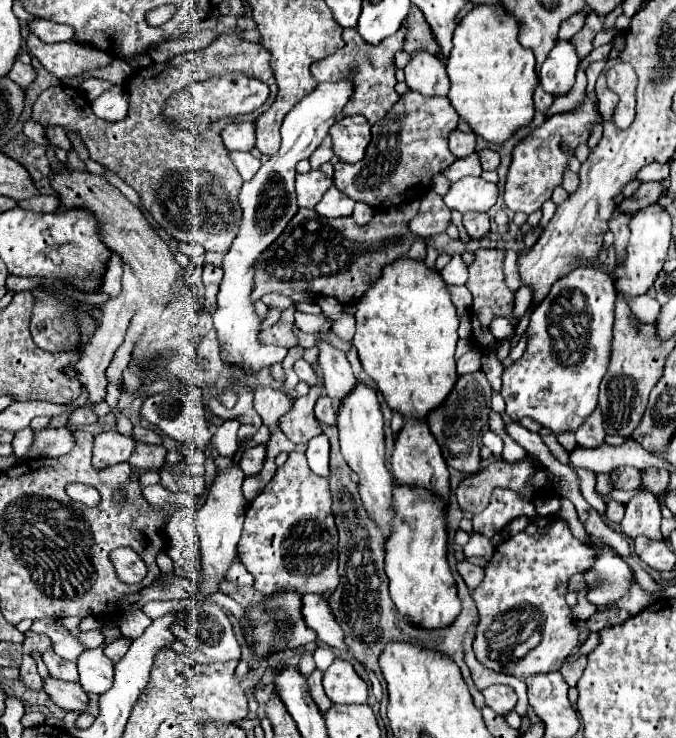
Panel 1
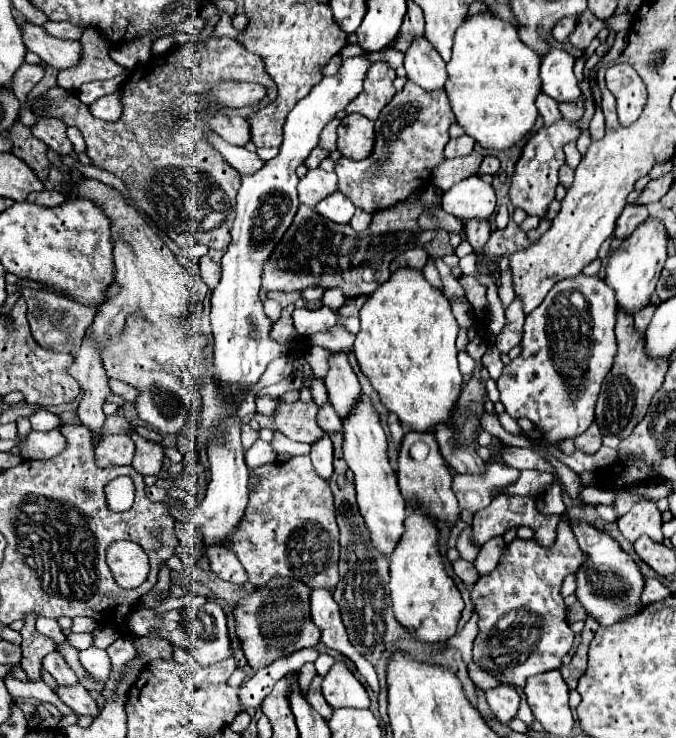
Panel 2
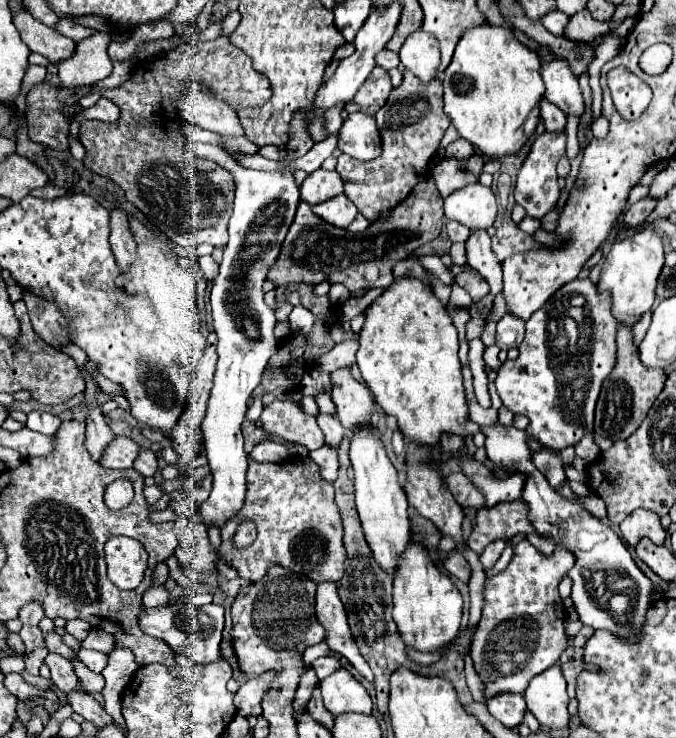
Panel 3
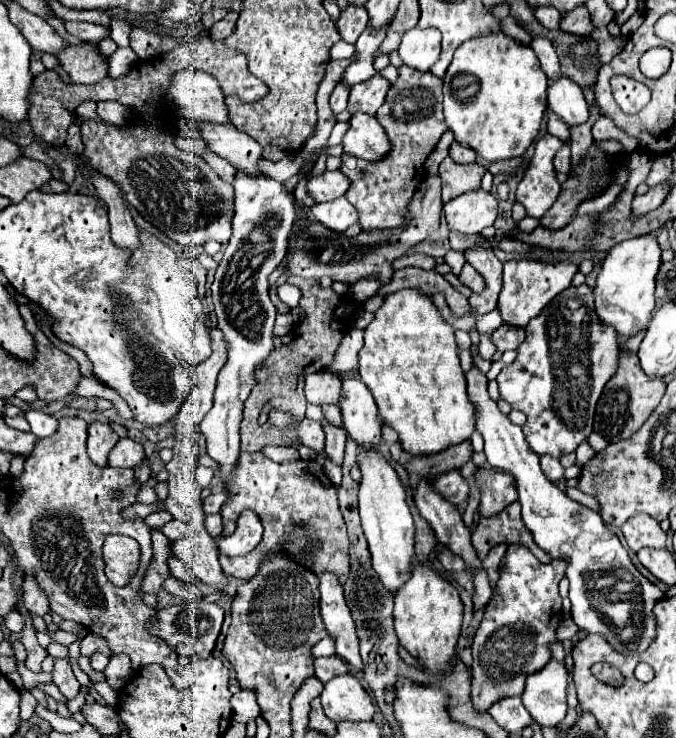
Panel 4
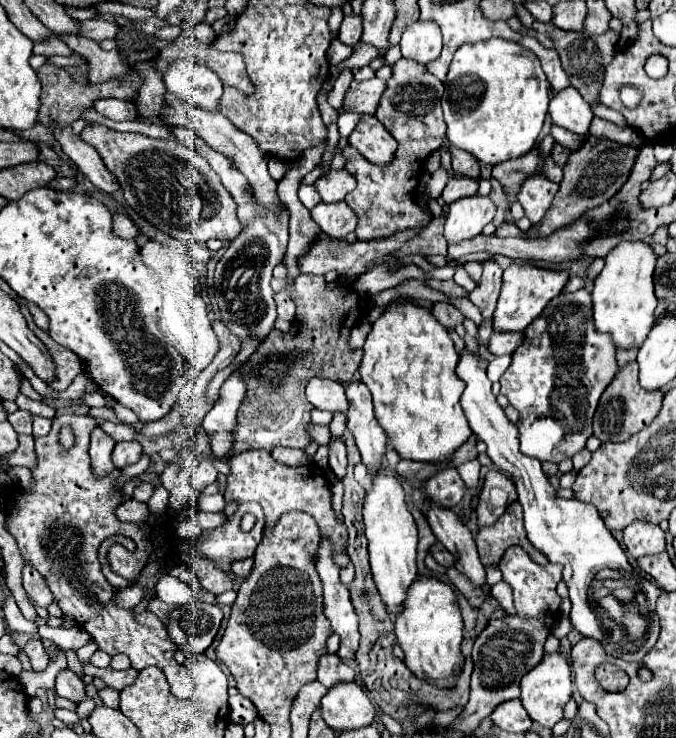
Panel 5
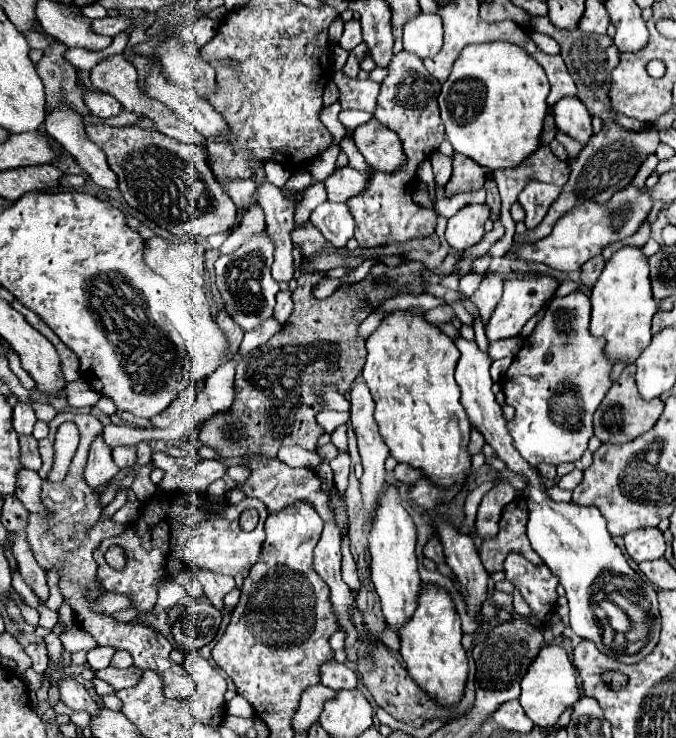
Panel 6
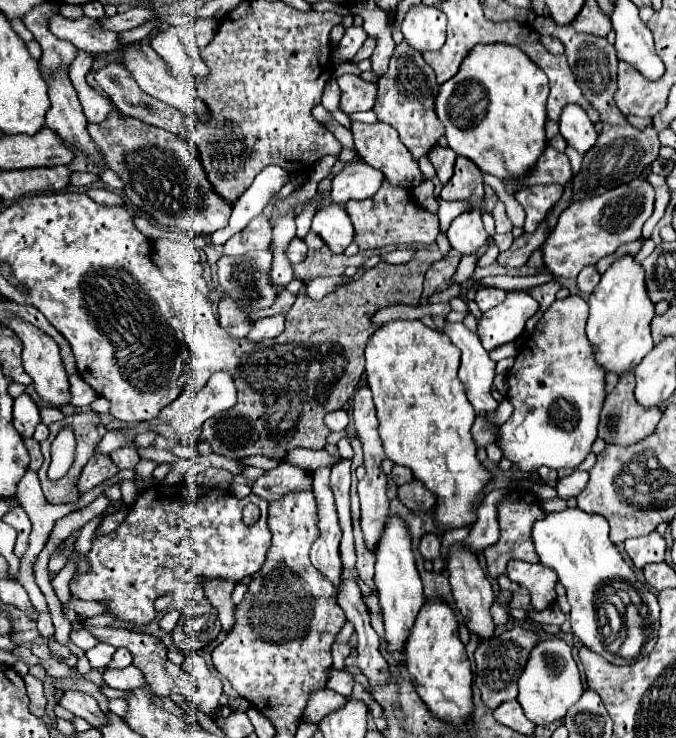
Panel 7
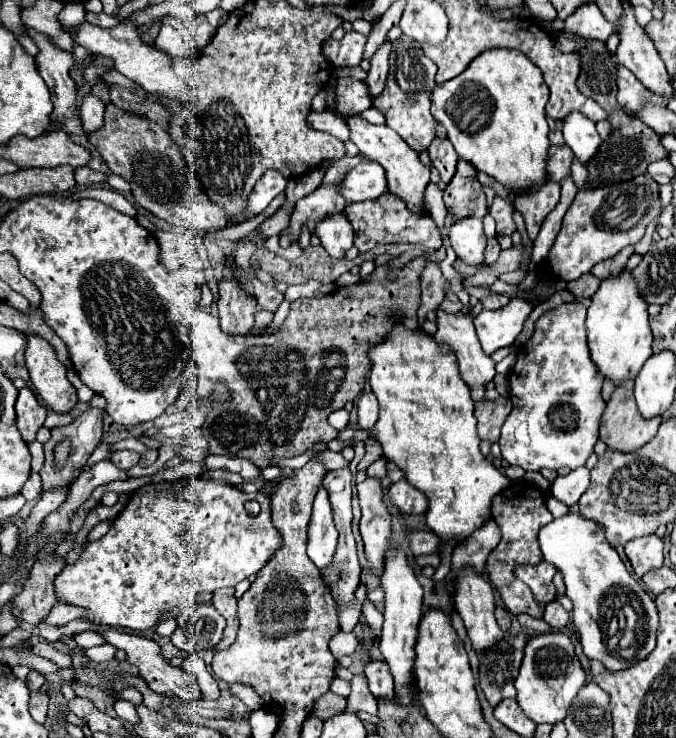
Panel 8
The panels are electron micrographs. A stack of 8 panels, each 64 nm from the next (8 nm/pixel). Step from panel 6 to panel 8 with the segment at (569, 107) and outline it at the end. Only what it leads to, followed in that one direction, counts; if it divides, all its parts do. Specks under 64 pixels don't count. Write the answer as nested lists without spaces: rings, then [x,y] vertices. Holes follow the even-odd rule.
[[[576,110],[568,114],[568,118],[564,118],[562,134],[564,134],[566,146],[570,146],[574,156],[584,164],[596,154],[598,146],[602,144],[602,138],[598,136],[594,122],[584,118],[584,114]]]

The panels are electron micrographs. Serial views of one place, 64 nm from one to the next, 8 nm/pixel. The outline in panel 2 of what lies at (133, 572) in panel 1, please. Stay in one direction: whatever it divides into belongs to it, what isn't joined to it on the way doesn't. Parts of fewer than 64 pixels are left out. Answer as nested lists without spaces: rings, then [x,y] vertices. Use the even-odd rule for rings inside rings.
[[[116,542],[106,552],[108,566],[114,574],[114,580],[122,588],[136,588],[148,576],[148,556],[134,542]]]

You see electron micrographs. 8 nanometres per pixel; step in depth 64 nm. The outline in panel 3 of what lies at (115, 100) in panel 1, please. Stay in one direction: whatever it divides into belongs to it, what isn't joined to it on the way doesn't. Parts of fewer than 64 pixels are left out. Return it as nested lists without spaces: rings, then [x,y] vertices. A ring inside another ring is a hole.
[[[100,98],[92,108],[82,112],[84,118],[94,118],[94,120],[102,120],[102,122],[116,122],[120,118],[120,108],[108,100],[108,98]]]

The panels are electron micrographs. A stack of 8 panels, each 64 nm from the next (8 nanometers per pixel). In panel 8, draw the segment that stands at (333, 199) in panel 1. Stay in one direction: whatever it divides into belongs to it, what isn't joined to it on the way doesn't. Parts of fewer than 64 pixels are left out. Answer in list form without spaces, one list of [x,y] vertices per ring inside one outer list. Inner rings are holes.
[[[344,212],[324,216],[324,220],[316,222],[314,234],[332,258],[344,258],[344,252],[354,244],[354,230]]]

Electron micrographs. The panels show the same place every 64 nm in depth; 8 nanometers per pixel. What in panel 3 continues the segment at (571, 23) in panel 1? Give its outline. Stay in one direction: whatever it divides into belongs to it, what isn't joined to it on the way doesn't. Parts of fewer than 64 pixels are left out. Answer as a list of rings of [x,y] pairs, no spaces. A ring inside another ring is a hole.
[[[550,12],[550,14],[544,16],[542,24],[554,36],[564,36],[564,30],[566,30],[566,24],[568,24],[568,16],[566,14],[560,14],[560,12]]]

